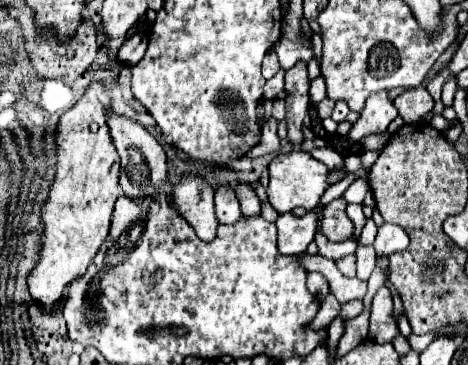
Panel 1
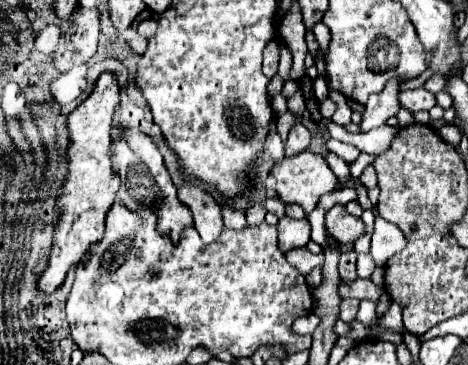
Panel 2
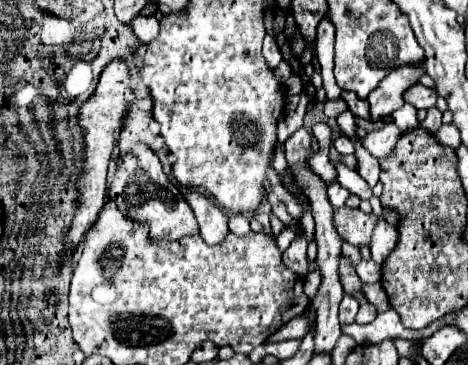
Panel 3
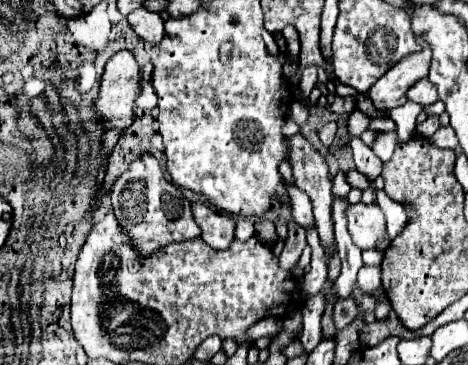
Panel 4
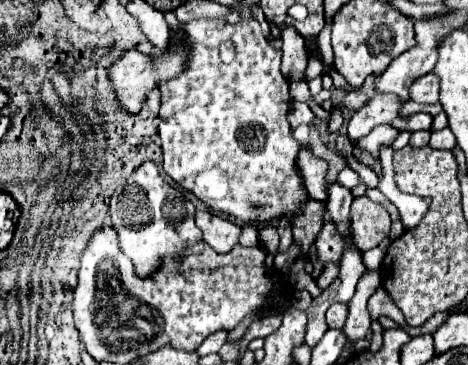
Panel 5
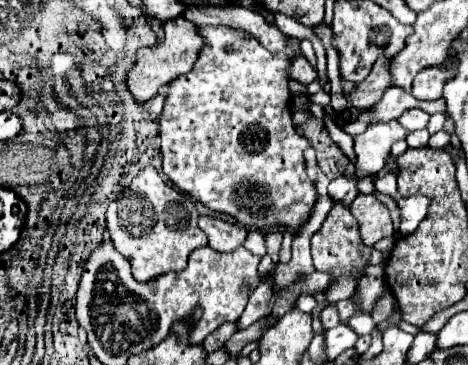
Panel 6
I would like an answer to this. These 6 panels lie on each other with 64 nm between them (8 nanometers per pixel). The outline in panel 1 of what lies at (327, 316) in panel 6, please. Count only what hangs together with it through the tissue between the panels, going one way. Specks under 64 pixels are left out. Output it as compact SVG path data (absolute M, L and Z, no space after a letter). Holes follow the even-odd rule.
M352 300L352 302L346 302L346 304L342 306L340 316L342 316L342 320L350 320L350 318L356 318L362 310L364 310L362 300Z

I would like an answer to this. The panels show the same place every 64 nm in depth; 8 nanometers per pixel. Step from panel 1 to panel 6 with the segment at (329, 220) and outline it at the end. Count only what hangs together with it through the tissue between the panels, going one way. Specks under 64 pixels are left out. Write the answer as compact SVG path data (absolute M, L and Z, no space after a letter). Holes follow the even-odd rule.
M360 194L350 204L350 212L358 220L360 226L360 238L364 244L374 246L378 240L392 236L394 226L388 214L388 208L378 202L372 194Z

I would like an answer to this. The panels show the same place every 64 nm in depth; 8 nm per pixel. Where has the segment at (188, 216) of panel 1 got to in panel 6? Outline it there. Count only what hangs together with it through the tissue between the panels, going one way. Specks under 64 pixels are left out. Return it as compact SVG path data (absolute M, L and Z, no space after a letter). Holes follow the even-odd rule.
M200 216L198 226L208 236L208 246L214 248L216 252L232 252L234 248L242 246L246 238L246 230L242 226L212 216Z

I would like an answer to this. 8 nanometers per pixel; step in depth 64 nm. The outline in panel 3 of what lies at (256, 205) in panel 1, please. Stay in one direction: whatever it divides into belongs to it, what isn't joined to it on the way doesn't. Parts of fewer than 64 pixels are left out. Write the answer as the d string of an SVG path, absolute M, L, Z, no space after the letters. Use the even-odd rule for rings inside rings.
M264 212L252 214L252 218L250 218L250 226L252 226L252 230L254 230L254 232L268 232L268 234L270 234L268 214L264 214Z

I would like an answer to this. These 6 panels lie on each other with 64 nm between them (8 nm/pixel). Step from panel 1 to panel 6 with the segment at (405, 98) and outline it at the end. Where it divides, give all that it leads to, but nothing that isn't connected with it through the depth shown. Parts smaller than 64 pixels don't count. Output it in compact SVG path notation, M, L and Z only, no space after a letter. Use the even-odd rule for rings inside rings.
M426 68L418 72L412 84L412 96L418 100L438 100L444 88L444 72L440 68Z

